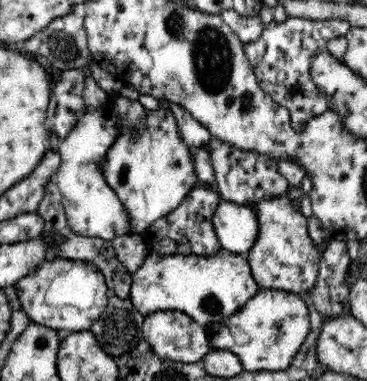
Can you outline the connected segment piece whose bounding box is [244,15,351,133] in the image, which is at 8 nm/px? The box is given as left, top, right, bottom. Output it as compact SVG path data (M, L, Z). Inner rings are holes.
M287 15L282 22L275 19L265 24L258 40L245 43L245 54L260 87L274 102L288 109L290 127L301 133L313 116L320 116L329 108L324 93L315 85L311 77L312 60L318 52L327 49L327 44L339 35L345 36L350 30L346 20L312 20Z

